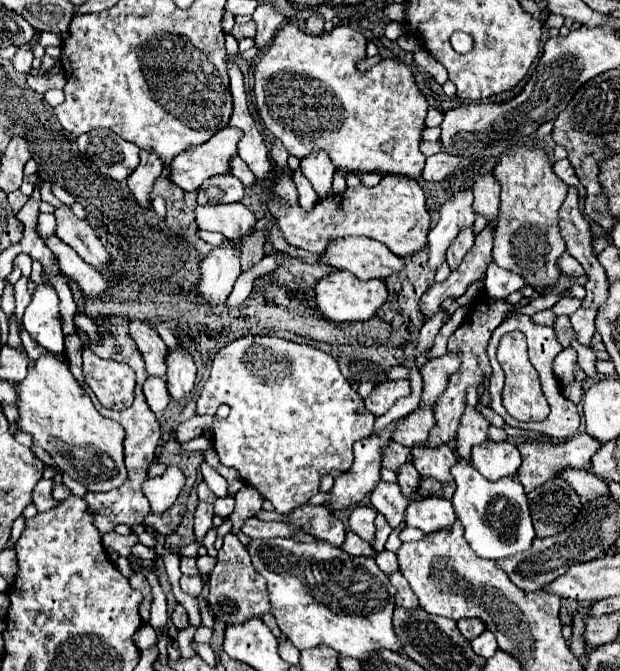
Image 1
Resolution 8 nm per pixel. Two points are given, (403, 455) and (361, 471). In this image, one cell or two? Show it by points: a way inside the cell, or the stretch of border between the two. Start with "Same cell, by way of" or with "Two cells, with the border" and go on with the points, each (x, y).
Two cells, with the border (382, 466), (384, 450), (391, 444), (391, 441), (393, 441)

